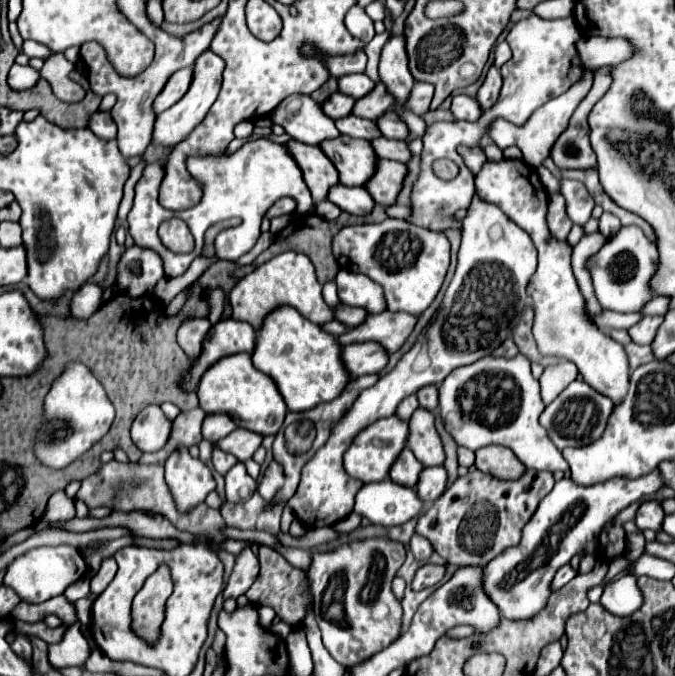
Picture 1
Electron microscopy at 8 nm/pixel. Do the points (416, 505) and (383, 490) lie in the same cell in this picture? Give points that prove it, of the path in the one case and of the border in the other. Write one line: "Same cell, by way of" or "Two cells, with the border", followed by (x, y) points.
Same cell, by way of (400, 495)

